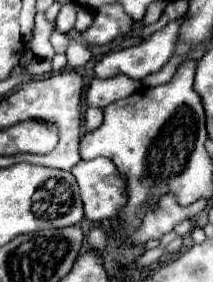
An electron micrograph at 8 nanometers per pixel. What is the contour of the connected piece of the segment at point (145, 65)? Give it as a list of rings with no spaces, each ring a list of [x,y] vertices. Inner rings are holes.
[[[183,18],[169,22],[165,28],[157,30],[147,42],[119,52],[109,52],[103,60],[95,64],[95,78],[113,78],[117,74],[125,74],[129,78],[143,80],[145,76],[159,72],[175,54],[181,20]]]

